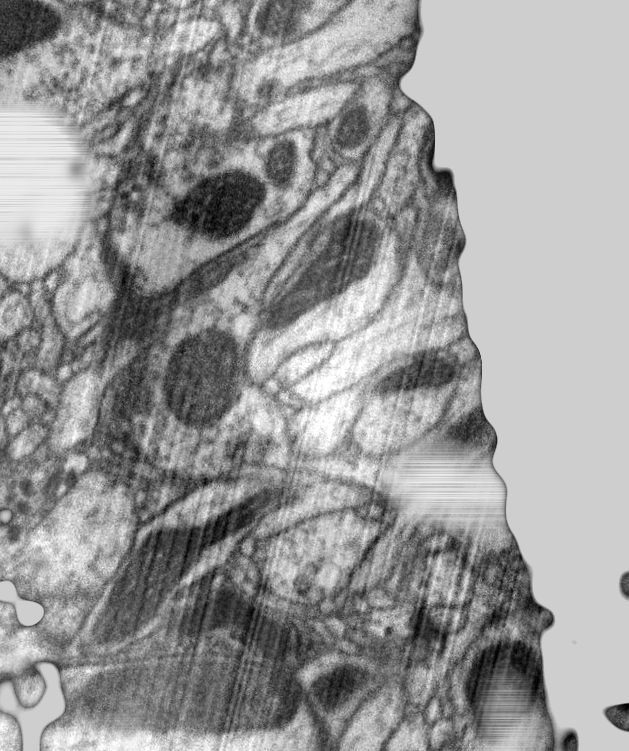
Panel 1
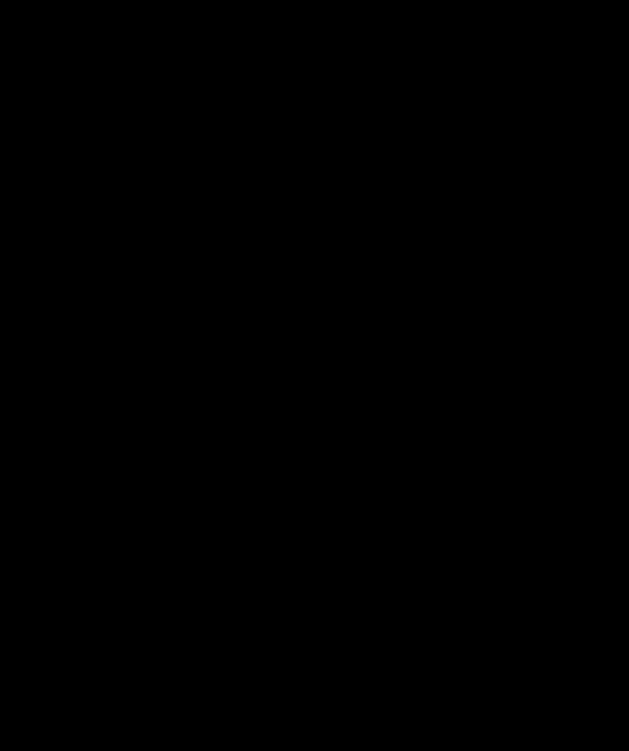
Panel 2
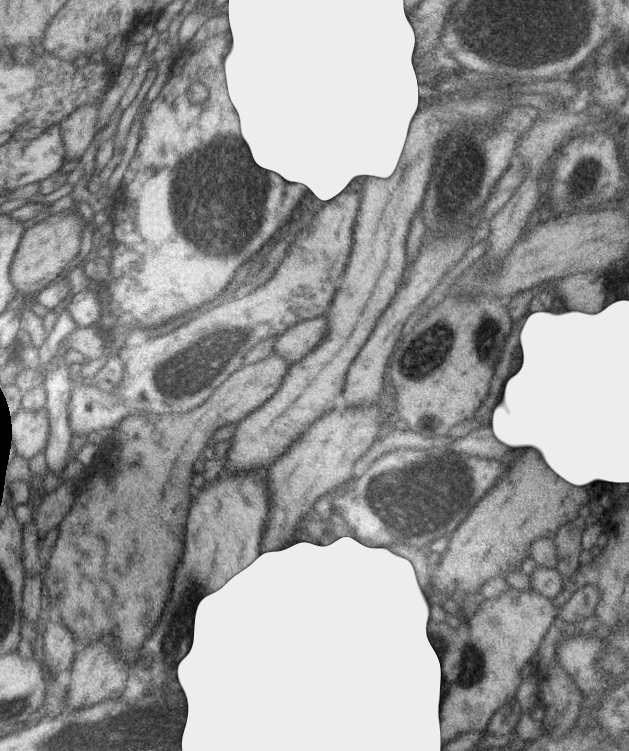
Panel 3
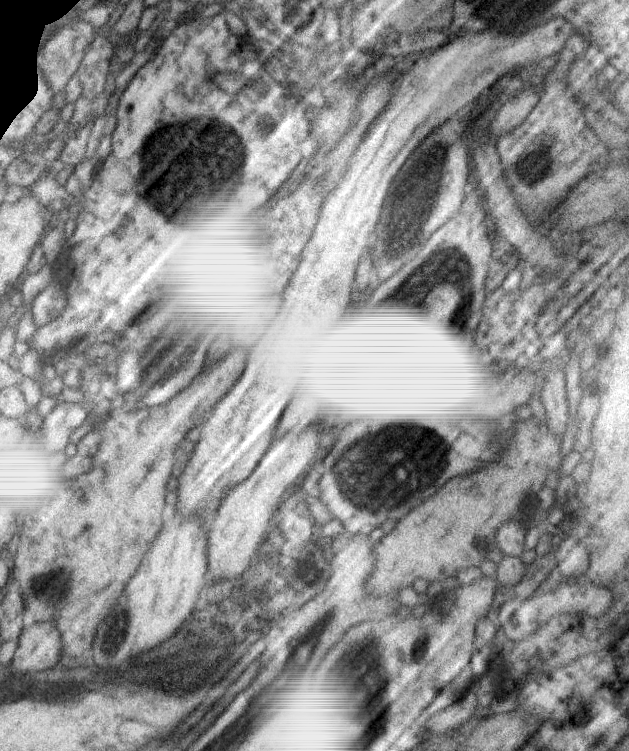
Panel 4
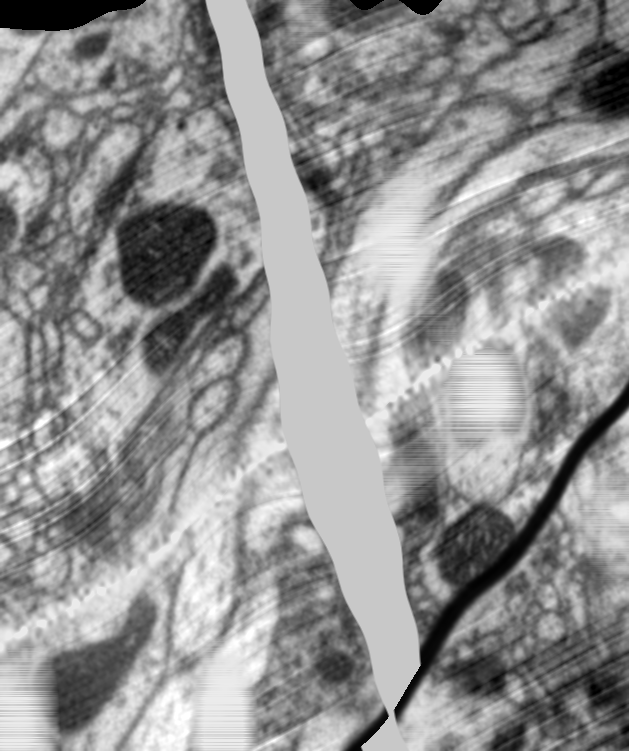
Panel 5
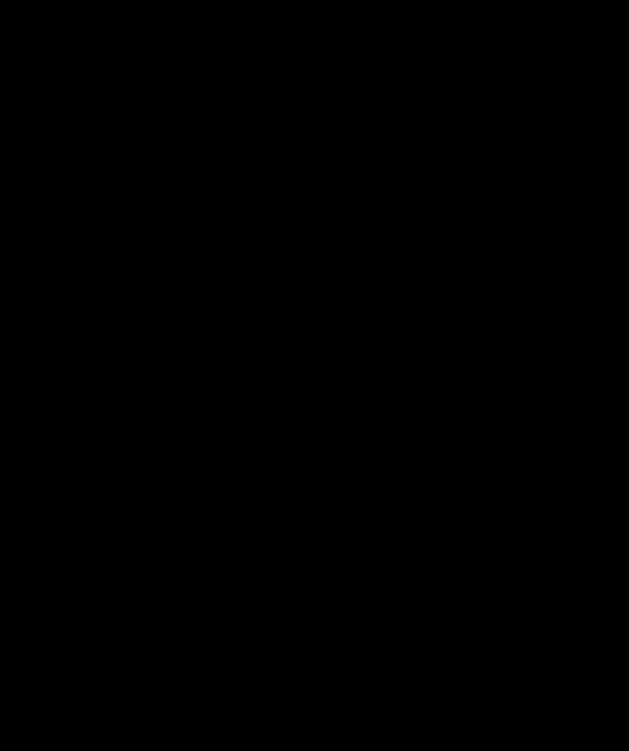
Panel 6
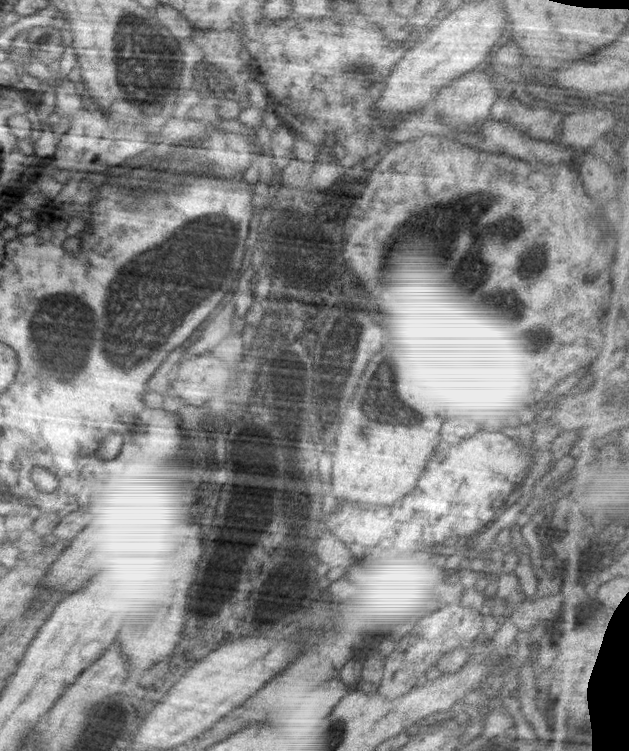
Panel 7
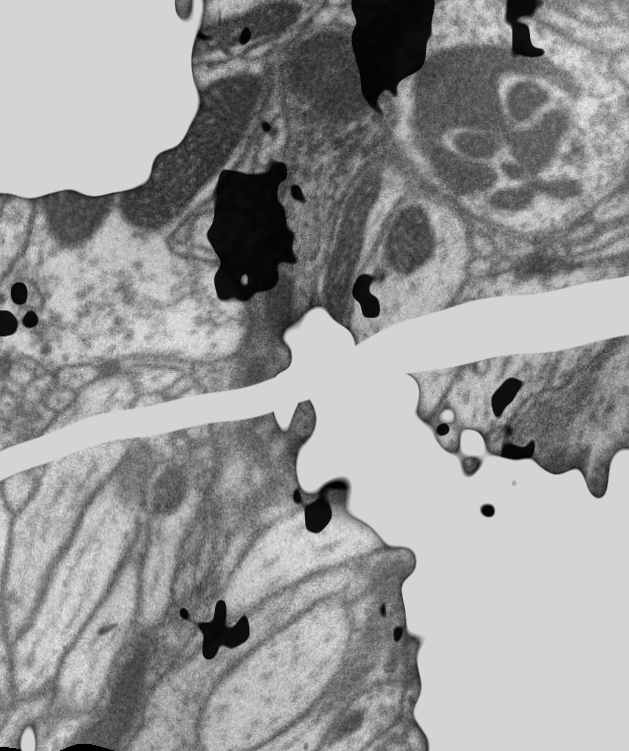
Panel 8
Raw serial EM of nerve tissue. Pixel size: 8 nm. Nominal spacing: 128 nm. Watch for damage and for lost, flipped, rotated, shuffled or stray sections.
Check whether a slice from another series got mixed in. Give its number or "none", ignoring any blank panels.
none

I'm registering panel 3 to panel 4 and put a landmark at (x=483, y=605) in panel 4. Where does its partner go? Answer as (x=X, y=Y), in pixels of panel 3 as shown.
(x=530, y=626)

